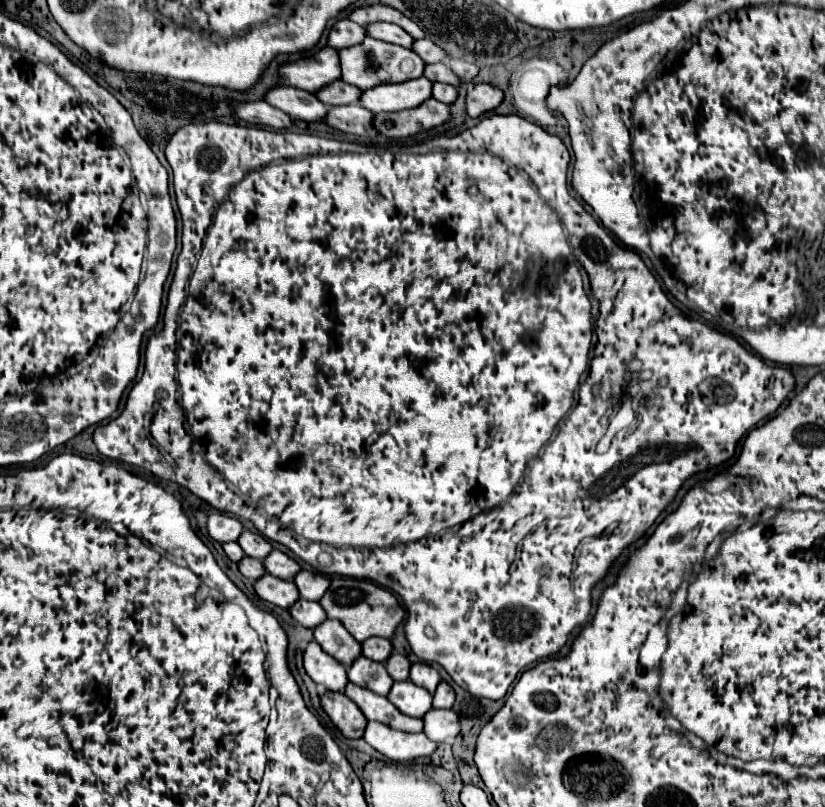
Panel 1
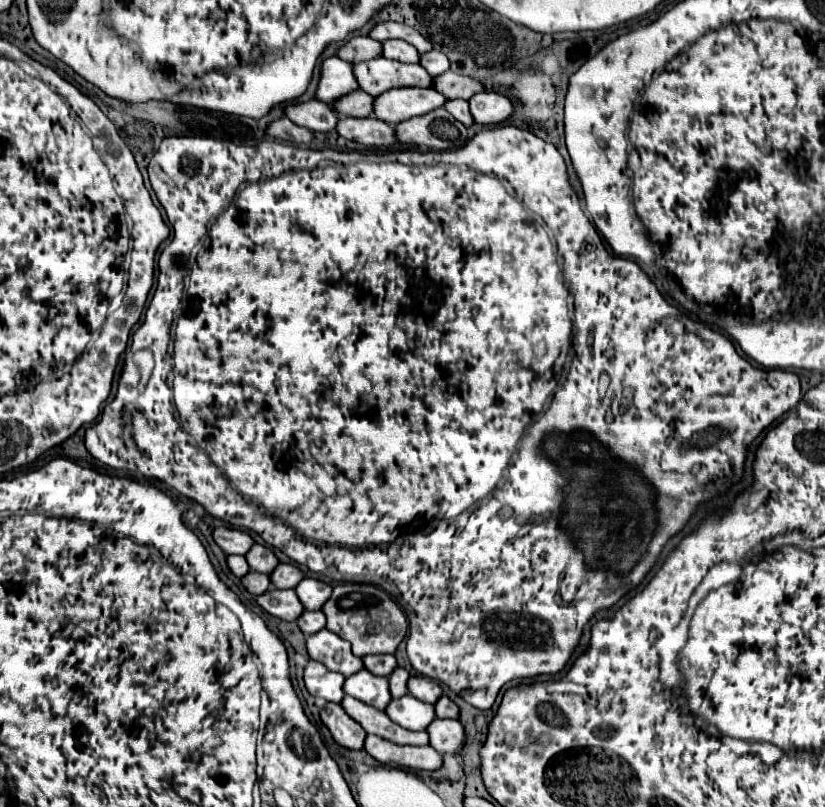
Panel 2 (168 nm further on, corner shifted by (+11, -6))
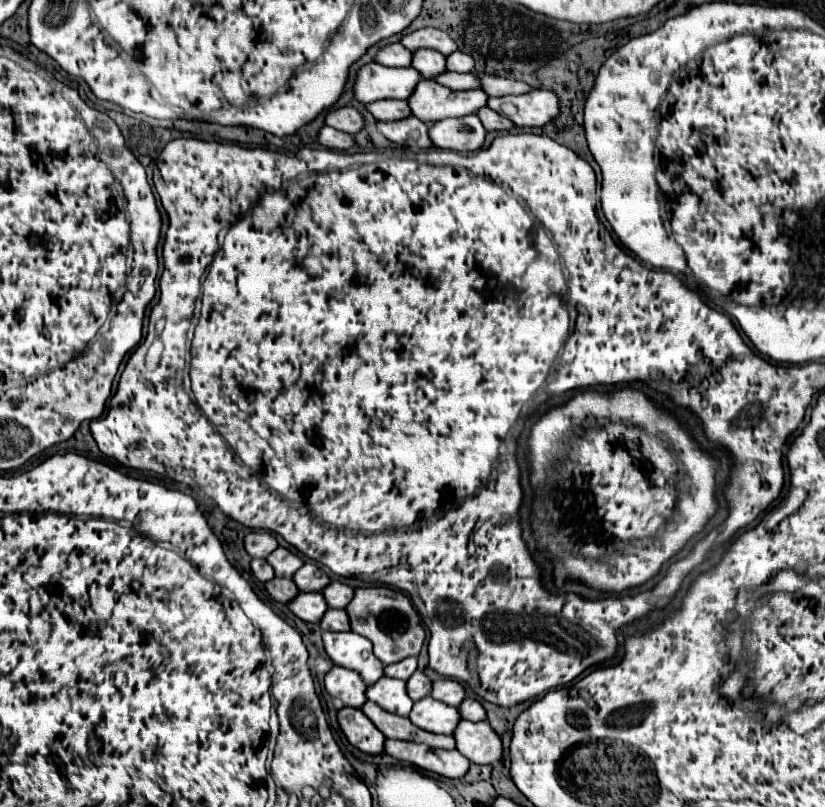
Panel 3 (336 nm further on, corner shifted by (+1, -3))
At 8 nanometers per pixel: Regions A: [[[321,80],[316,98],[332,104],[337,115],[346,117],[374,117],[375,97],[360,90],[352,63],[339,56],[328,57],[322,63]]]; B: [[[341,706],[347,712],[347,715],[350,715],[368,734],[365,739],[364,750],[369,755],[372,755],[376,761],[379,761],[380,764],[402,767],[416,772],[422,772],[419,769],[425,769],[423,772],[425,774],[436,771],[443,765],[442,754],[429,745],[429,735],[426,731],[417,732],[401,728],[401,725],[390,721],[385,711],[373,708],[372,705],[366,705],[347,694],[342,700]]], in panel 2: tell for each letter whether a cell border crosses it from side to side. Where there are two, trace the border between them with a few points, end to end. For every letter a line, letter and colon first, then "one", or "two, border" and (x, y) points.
A: two, border (359, 90), (349, 92), (331, 103)
B: two, border (368, 734), (376, 734), (395, 743), (428, 745)

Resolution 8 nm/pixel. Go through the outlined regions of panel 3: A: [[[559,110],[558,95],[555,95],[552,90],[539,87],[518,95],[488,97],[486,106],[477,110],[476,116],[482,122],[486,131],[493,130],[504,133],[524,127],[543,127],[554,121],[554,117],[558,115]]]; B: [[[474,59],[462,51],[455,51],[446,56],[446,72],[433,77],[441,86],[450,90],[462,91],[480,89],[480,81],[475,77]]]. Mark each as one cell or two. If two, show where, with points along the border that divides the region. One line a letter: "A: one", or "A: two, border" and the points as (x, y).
A: two, border (486, 104), (490, 109), (506, 117), (515, 128)
B: two, border (446, 70), (459, 72), (472, 72)

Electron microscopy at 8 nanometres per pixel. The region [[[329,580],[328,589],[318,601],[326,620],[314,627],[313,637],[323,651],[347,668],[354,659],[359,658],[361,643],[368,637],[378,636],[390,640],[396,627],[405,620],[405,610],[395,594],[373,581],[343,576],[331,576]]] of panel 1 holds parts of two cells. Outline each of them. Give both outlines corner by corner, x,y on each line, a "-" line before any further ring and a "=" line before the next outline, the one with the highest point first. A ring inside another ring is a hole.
331,576
330,584
318,604
324,610
327,619
337,619
350,635
360,643
372,636
392,638
396,627
405,620
403,606
389,589
385,589
369,580
=
326,618
313,631
319,647
346,668
362,653
361,643
337,619

